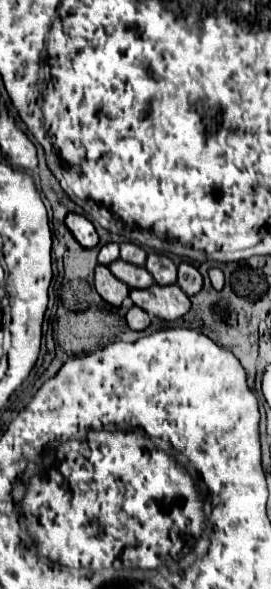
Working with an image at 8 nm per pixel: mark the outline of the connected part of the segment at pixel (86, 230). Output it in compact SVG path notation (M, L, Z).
M69 212L67 218L65 218L65 224L67 228L73 232L73 236L77 238L77 242L83 246L83 248L93 248L97 246L99 242L99 236L95 232L95 226L89 218L77 214L77 212Z

